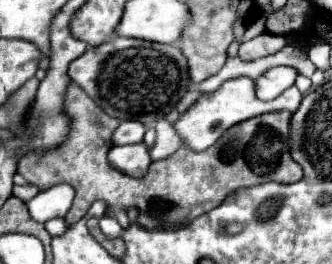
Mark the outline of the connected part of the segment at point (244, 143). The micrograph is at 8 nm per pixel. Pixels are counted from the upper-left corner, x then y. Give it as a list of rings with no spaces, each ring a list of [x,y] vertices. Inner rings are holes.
[[[76,84],[68,86],[66,96],[66,112],[72,118],[70,138],[60,148],[48,152],[42,158],[34,154],[24,156],[18,164],[18,174],[22,174],[32,184],[40,184],[40,190],[48,190],[60,182],[70,184],[76,190],[76,196],[72,208],[66,214],[68,224],[78,222],[94,200],[104,200],[108,206],[108,216],[116,216],[120,212],[126,214],[128,208],[138,208],[136,222],[140,222],[142,228],[154,230],[154,224],[158,224],[162,230],[176,230],[220,206],[222,200],[238,188],[248,188],[270,180],[292,184],[302,178],[302,168],[288,152],[290,112],[270,112],[240,122],[208,150],[192,152],[188,148],[180,148],[172,156],[152,162],[146,176],[130,178],[110,168],[106,160],[112,146],[112,134],[120,120],[108,116]]]

